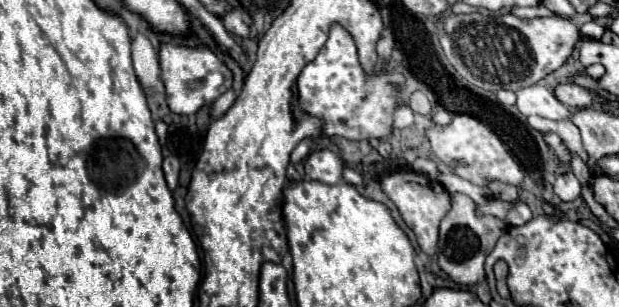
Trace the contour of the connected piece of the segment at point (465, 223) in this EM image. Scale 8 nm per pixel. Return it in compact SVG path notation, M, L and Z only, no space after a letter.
M452 193L452 209L440 223L440 243L438 243L438 263L440 267L462 285L474 285L482 281L484 275L484 261L488 253L494 249L498 237L504 233L506 225L492 217L480 215L476 211L476 203L462 193Z

